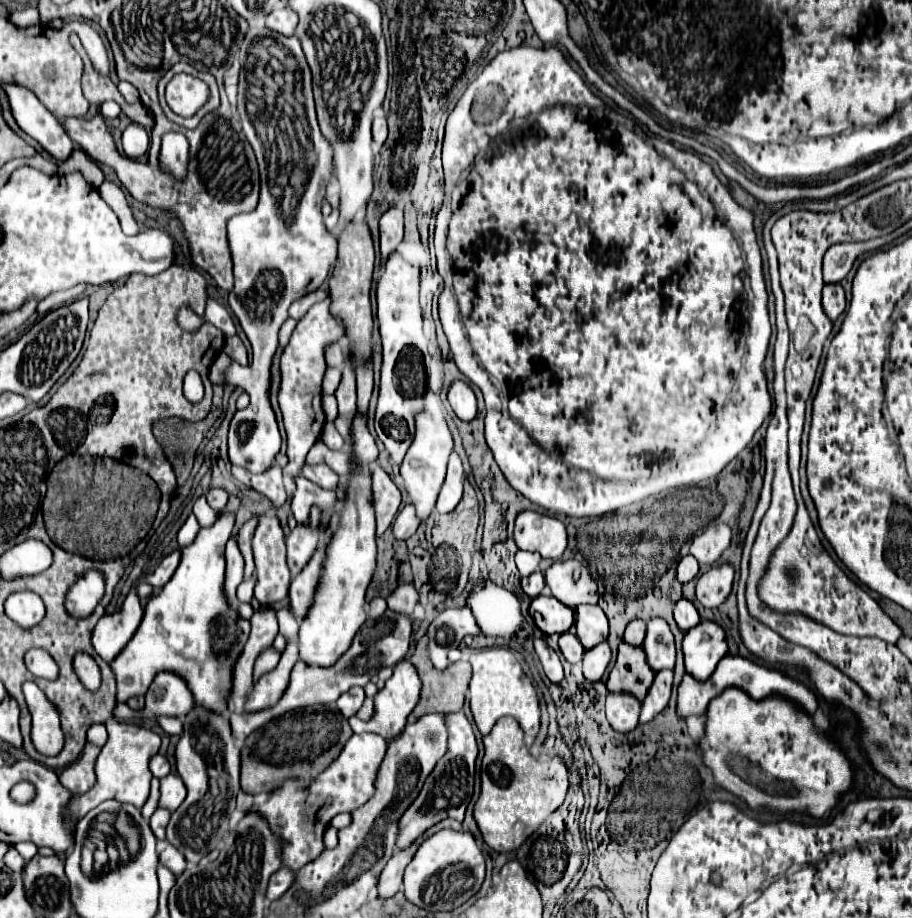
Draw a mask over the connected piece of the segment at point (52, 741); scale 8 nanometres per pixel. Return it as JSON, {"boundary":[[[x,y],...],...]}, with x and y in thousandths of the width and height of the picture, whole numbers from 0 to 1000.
{"boundary":[[[26,745],[26,763],[35,778],[35,808],[42,819],[61,824],[70,813],[70,800],[66,793],[66,776],[57,765],[53,765],[50,756],[37,745]]]}

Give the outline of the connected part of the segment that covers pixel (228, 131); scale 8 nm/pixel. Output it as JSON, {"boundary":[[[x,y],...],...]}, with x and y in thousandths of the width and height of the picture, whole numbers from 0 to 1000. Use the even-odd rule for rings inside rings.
{"boundary":[[[243,98],[243,118],[226,124],[219,135],[213,142],[204,142],[195,135],[189,135],[175,113],[164,111],[164,120],[171,126],[171,137],[167,139],[167,156],[162,162],[162,176],[151,179],[143,172],[136,172],[127,166],[125,150],[114,133],[107,131],[92,131],[92,129],[70,129],[66,135],[70,137],[72,146],[83,155],[94,168],[101,170],[101,174],[123,181],[134,198],[134,203],[145,211],[147,218],[158,220],[167,227],[191,231],[191,235],[197,240],[204,253],[204,261],[208,268],[211,285],[226,294],[237,309],[252,318],[257,312],[254,301],[254,281],[252,270],[248,261],[248,240],[263,231],[276,231],[283,222],[283,179],[276,166],[276,159],[272,157],[265,142],[254,142],[254,122],[248,109],[248,102]],[[191,142],[200,144],[208,155],[208,179],[206,179],[206,194],[202,198],[193,198],[173,183],[173,163],[178,146]]]}

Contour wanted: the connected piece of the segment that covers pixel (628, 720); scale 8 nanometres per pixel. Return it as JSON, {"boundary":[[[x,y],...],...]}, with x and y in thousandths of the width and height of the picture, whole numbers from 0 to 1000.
{"boundary":[[[667,756],[664,758],[664,782],[669,791],[682,800],[695,795],[700,791],[702,765],[693,756]]]}

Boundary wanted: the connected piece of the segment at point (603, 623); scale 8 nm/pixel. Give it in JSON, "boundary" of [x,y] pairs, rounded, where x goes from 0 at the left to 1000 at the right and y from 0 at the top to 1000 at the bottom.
{"boundary":[[[634,660],[629,680],[634,695],[643,708],[658,702],[667,693],[667,673],[658,660]]]}

